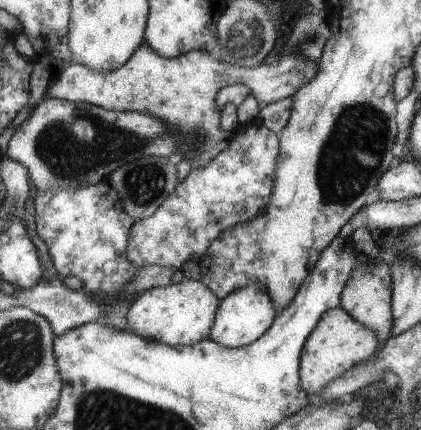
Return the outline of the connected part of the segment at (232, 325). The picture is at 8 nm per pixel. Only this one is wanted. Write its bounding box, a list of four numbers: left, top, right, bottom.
[210,284,279,348]

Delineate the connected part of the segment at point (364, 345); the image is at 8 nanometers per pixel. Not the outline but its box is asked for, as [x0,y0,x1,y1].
[300,306,381,394]

